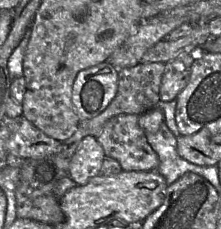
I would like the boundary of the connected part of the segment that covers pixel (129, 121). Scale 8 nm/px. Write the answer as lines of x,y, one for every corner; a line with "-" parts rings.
130,114
111,118
96,140
102,146
105,157
117,160
123,171
156,171
159,158
148,144
146,134
138,124
138,117

